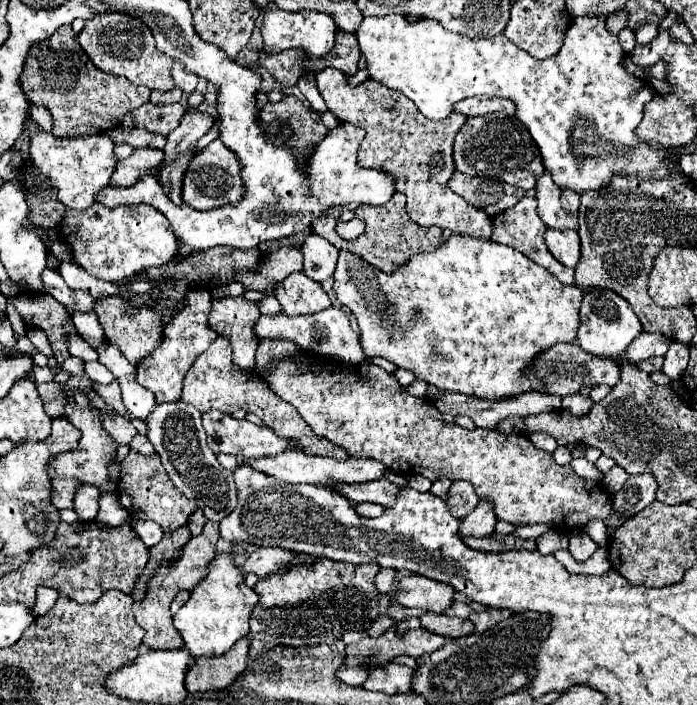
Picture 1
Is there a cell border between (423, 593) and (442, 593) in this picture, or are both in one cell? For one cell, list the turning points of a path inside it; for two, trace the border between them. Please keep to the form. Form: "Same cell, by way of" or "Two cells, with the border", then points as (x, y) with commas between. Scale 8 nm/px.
Same cell, by way of (432, 593)

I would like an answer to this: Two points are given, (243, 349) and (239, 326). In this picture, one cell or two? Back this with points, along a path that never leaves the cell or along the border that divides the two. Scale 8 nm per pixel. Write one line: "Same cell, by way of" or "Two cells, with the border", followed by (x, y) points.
Same cell, by way of (236, 338)

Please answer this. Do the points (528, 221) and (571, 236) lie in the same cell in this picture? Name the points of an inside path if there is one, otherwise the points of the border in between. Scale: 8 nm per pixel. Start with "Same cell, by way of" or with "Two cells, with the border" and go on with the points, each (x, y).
Two cells, with the border (547, 228), (545, 230), (543, 238), (546, 247), (548, 248), (548, 251), (560, 263), (562, 263), (562, 265), (566, 265), (566, 267), (575, 268)

